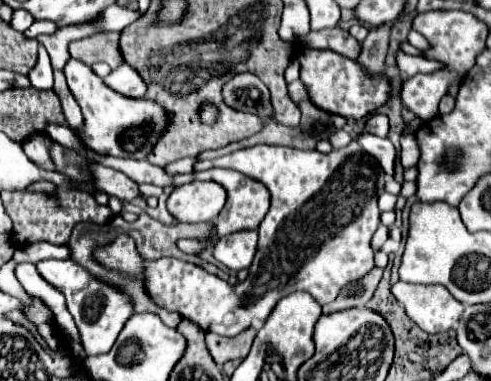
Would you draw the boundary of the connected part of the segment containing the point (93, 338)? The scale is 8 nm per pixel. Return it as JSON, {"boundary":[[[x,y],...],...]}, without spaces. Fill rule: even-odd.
{"boundary":[[[41,260],[41,262],[37,262],[37,270],[47,282],[51,282],[57,290],[61,290],[65,294],[67,310],[71,312],[71,316],[77,324],[81,346],[83,346],[85,354],[95,356],[95,354],[109,352],[111,346],[115,344],[117,334],[121,332],[123,324],[133,314],[131,300],[125,294],[121,294],[119,290],[91,278],[89,272],[81,270],[81,266],[77,266],[75,262],[69,262],[69,260]]]}

